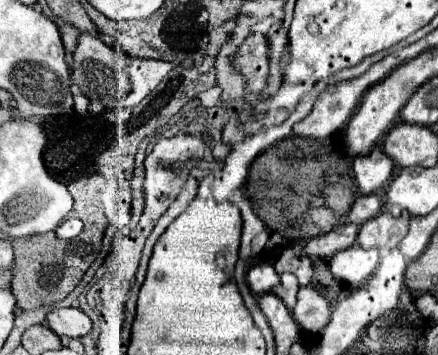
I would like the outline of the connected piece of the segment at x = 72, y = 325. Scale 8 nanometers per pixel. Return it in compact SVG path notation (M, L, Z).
M56 308L48 314L48 328L58 336L82 338L92 332L92 320L78 308Z

